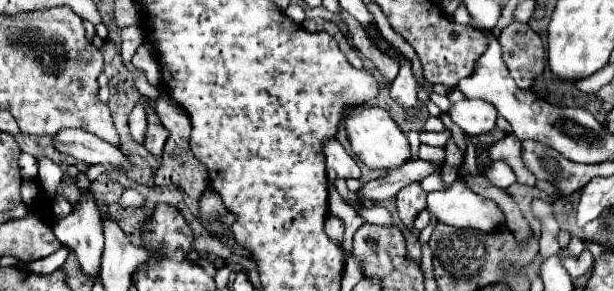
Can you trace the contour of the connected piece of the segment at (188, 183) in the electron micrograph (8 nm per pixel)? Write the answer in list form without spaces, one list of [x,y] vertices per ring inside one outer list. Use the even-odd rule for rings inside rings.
[[[157,99],[157,115],[163,121],[163,125],[167,127],[169,136],[165,149],[163,149],[161,167],[155,171],[155,185],[177,185],[189,197],[199,199],[201,193],[207,189],[207,167],[197,157],[193,157],[193,153],[191,153],[191,147],[189,147],[189,133],[191,133],[189,116],[164,99]]]

